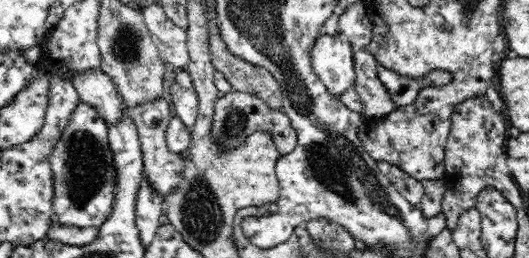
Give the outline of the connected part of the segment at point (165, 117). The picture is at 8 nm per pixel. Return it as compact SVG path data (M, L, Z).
M157 96L153 98L153 101L129 108L129 118L136 124L138 135L140 136L143 174L147 178L147 184L164 198L171 191L177 189L182 181L183 156L169 151L168 143L166 142L166 131L172 119L170 104L171 102L167 96Z

